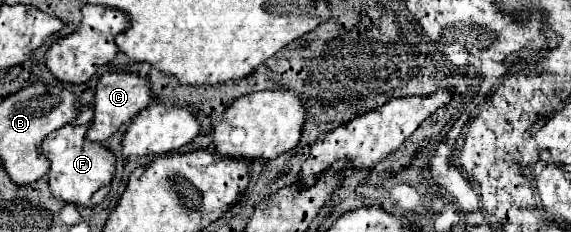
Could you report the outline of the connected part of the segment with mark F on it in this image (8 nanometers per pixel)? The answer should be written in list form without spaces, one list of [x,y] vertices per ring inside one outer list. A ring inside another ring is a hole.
[[[66,125],[52,131],[42,141],[42,153],[50,161],[48,187],[56,199],[82,207],[94,207],[104,201],[106,193],[110,191],[110,181],[114,177],[114,155],[104,145],[94,145],[92,141],[86,141],[86,125]]]

